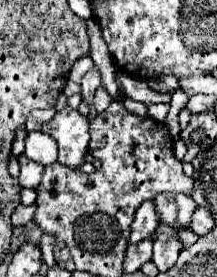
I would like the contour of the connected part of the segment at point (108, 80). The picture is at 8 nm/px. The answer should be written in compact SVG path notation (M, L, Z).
M93 17L87 19L87 27L89 27L89 37L91 37L91 59L95 61L95 67L101 73L101 85L107 89L107 93L115 99L115 101L125 101L117 81L115 81L115 61L107 49L107 45L103 43L103 37L99 33L99 25L93 21Z

